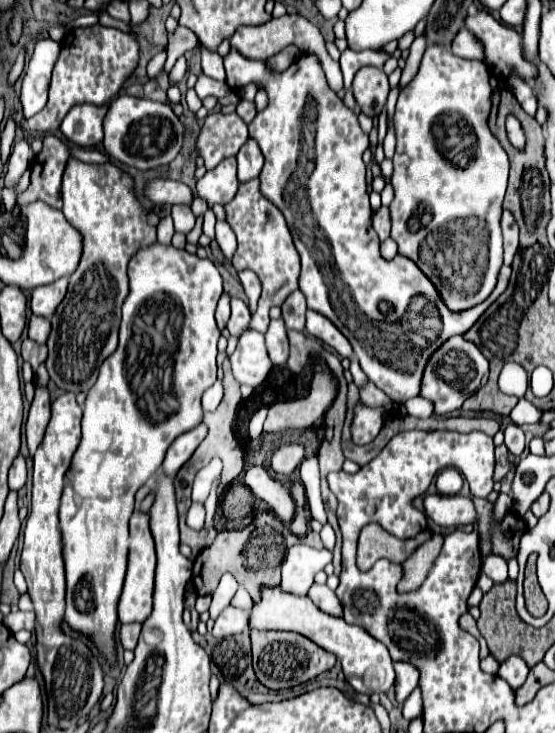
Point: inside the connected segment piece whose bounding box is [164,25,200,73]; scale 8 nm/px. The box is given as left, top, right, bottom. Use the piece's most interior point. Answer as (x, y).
(182, 39)

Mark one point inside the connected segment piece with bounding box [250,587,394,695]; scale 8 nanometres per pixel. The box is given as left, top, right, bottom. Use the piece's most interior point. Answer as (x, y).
(366, 663)

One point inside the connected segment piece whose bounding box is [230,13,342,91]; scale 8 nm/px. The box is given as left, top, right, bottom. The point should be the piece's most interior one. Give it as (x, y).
(260, 42)

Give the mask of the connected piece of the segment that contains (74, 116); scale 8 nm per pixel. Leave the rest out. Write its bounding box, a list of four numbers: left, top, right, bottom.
[60,105,106,147]

